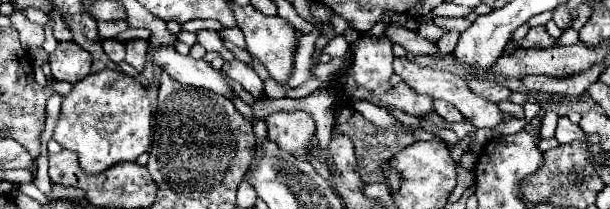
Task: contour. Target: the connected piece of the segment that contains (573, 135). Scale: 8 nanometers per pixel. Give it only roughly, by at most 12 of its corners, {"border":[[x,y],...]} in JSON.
{"border":[[567,116],[557,122],[559,144],[569,144],[585,138],[577,124],[571,124]]}

